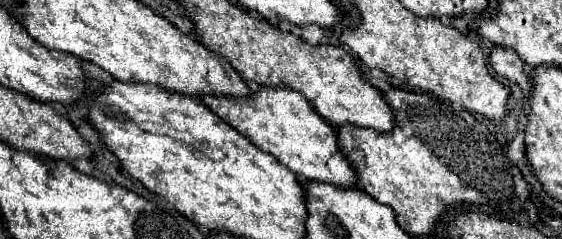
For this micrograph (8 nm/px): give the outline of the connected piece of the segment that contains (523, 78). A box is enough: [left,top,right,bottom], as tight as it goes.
[488,45,530,91]

